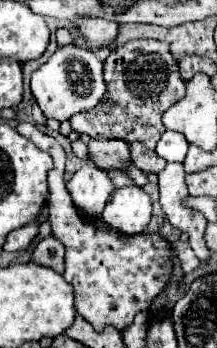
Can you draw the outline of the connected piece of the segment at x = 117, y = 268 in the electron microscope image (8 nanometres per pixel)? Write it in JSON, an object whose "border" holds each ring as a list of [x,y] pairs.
{"border":[[[18,122],[16,130],[54,158],[54,168],[48,172],[48,184],[50,184],[48,222],[52,226],[52,236],[66,246],[64,280],[72,284],[76,290],[78,314],[84,320],[88,320],[96,332],[102,332],[106,326],[124,332],[132,324],[134,316],[142,310],[148,310],[152,300],[168,286],[172,276],[170,242],[160,232],[122,236],[112,228],[102,228],[102,226],[94,228],[94,224],[80,220],[70,200],[70,194],[64,186],[66,154],[62,146],[52,136],[40,132],[30,122]]]}

